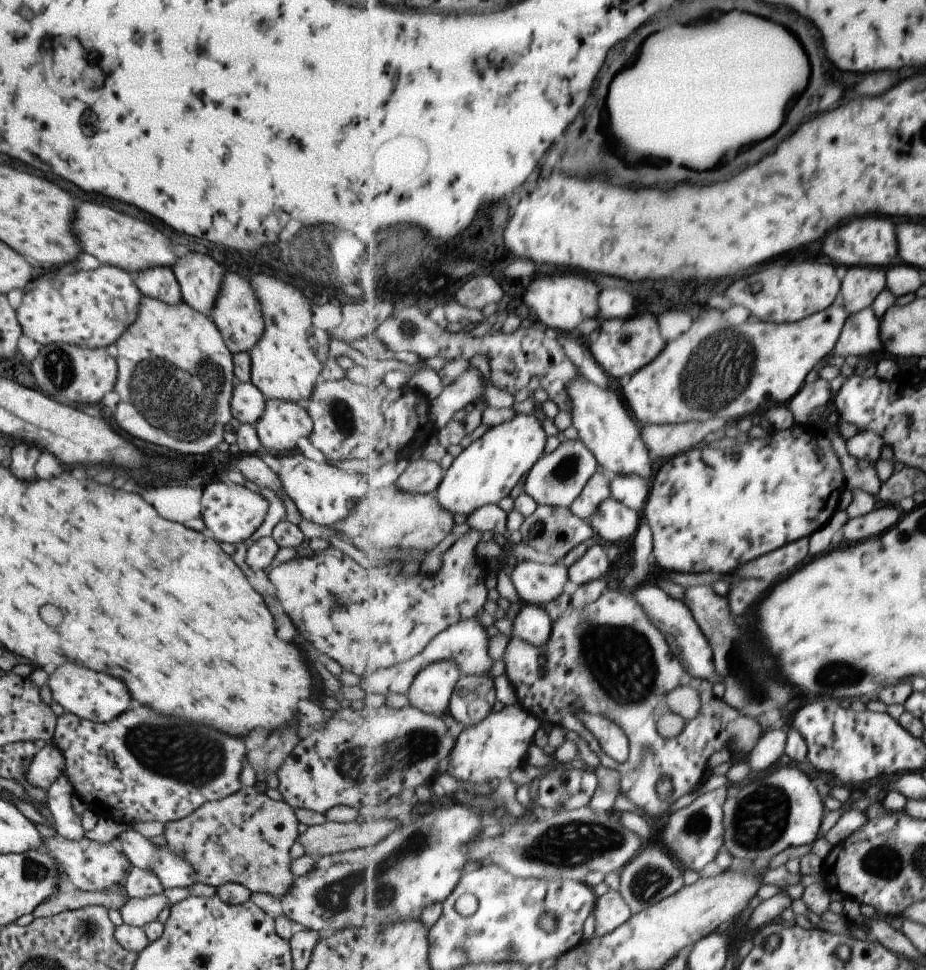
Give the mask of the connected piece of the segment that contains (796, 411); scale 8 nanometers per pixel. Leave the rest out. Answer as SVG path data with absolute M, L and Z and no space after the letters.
M812 377L787 406L793 412L793 416L797 418L797 422L808 425L807 420L809 420L811 412L815 408L821 408L821 406L830 408L832 399L829 381Z

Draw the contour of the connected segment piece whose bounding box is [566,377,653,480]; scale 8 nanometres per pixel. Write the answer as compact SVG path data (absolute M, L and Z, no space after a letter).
M577 377L566 386L572 400L572 424L579 438L597 457L604 472L612 477L617 475L636 474L649 480L653 474L653 456L645 444L639 422L631 418L623 398L611 388L601 388L588 378Z

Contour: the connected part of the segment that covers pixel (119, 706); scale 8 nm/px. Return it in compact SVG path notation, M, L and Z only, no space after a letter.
M75 664L59 666L49 675L47 684L51 689L52 700L59 703L68 713L94 723L106 723L127 710L127 688L121 680L81 668Z

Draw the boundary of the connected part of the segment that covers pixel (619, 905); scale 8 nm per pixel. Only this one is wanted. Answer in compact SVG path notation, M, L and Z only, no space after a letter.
M612 889L596 900L593 914L596 918L597 937L607 937L633 915L621 893Z

